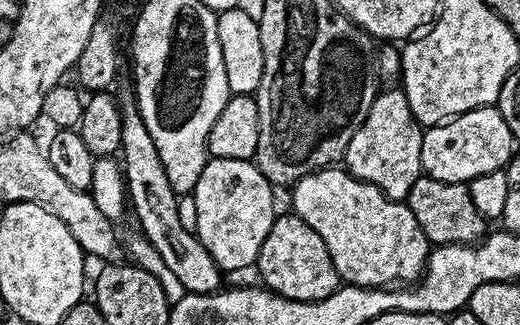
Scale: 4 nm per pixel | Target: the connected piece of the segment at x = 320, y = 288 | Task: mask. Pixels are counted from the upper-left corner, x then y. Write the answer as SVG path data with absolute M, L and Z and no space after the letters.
M277 215L273 219L270 234L266 234L266 242L262 242L260 247L255 267L260 268L263 287L291 300L330 298L330 294L341 287L342 281L330 258L330 250L326 250L326 242L322 242L322 238L318 238L302 218L287 215Z

